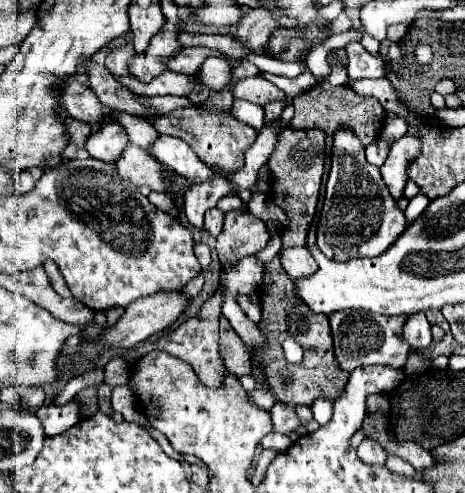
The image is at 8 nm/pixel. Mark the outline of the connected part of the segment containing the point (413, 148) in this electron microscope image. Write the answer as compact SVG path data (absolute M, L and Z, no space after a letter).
M403 135L389 151L387 161L379 167L381 177L389 189L389 193L399 201L407 183L407 167L409 161L413 161L413 157L417 157L417 153L421 151L421 139L415 135Z

